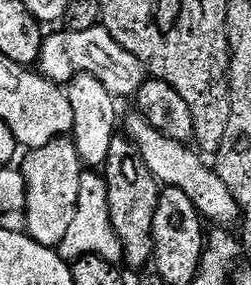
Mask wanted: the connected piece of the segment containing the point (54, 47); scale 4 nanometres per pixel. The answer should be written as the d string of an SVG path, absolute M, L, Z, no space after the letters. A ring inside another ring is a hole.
M103 27L77 33L60 31L53 37L52 34L45 36L38 69L48 80L57 83L67 83L76 74L88 73L98 79L116 99L135 98L146 80L143 63L130 55L130 51L123 49L110 35L110 31Z

